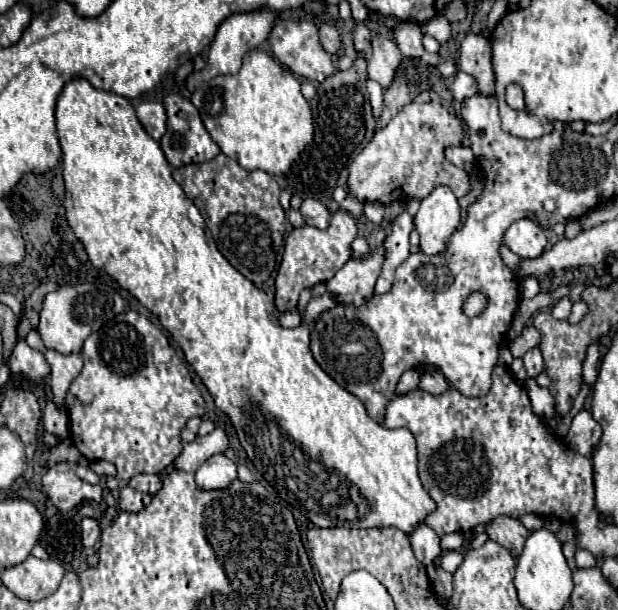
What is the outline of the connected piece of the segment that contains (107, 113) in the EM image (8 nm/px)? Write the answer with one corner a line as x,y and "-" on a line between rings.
72,79
70,83
66,83
66,87
60,93
60,99
56,103
56,125
58,125
60,147
62,147
62,169
64,169
64,183
66,183
66,201
64,201
66,219
70,223
72,231
76,233
76,237
82,241
92,265
98,269
104,267
104,271
110,277
114,277
122,289
130,291
170,331
170,335
174,337
174,341
182,349
185,360
190,363
190,367
196,371
196,375
202,379
202,383
206,385
206,389
214,397
216,407
230,417
232,427
236,429
240,445
244,447
248,459
262,473
262,477
278,491
278,495
286,503
290,503
292,507
302,511
318,527
348,527
348,529
398,527
404,533
410,533
418,523
422,523
436,509
436,505
420,483
418,467
416,467
418,465
416,441
414,441
412,433
404,427
402,429
386,429
386,427
378,425
376,421
372,421
368,417
362,401
358,397
354,397
352,393
348,393
346,389
342,389
330,375
326,375
310,353
308,343
310,343
310,327
314,325
314,317
318,317
322,311
336,307
336,295
326,291
320,297
312,297
310,303
306,305
304,321
294,329
284,329
278,323
278,317
274,313
274,303
270,301
266,291
252,285
252,281
248,281
242,273
238,273
228,263
228,259
216,249
216,243
212,241
212,235
208,233
208,227
206,227
198,207
186,197
182,187
172,179
170,163
166,161
160,145
140,125
140,121
134,113
134,107
130,105
128,99
114,95
114,93
108,93
108,91
100,91
100,89
92,87
86,79

